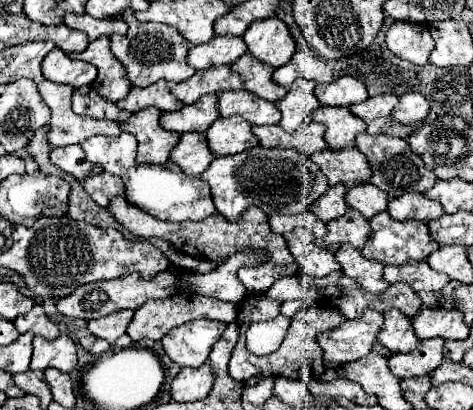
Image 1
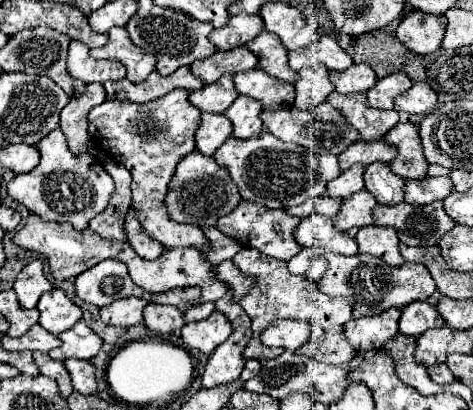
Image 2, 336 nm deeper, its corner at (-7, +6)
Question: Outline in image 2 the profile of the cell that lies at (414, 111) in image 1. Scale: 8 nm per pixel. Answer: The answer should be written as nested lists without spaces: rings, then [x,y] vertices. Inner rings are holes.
[[[415,83],[409,91],[401,93],[395,99],[395,109],[397,111],[407,111],[407,113],[429,113],[437,105],[435,91],[427,83]]]

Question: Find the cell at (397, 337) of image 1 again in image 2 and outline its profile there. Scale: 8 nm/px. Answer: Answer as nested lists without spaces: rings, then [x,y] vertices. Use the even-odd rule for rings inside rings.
[[[413,301],[401,311],[399,333],[419,337],[427,329],[443,327],[443,325],[445,325],[445,321],[433,305],[429,305],[427,301]]]

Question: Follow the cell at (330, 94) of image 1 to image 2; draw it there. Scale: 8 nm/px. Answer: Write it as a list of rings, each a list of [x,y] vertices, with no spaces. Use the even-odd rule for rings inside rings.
[[[353,63],[351,67],[347,67],[345,71],[331,71],[331,81],[335,85],[335,91],[339,93],[365,93],[369,91],[375,83],[375,71],[365,65],[365,63]]]

